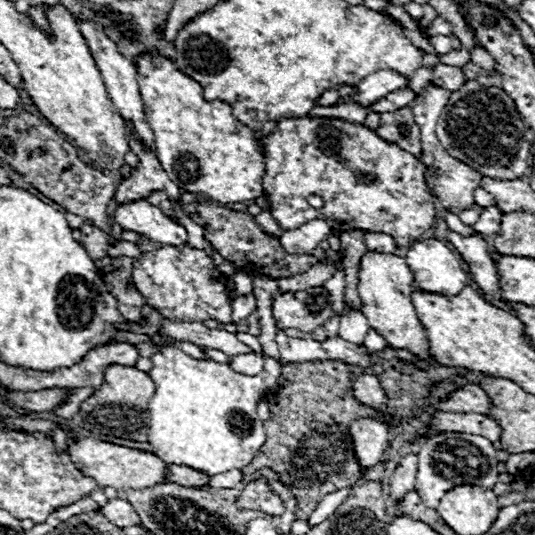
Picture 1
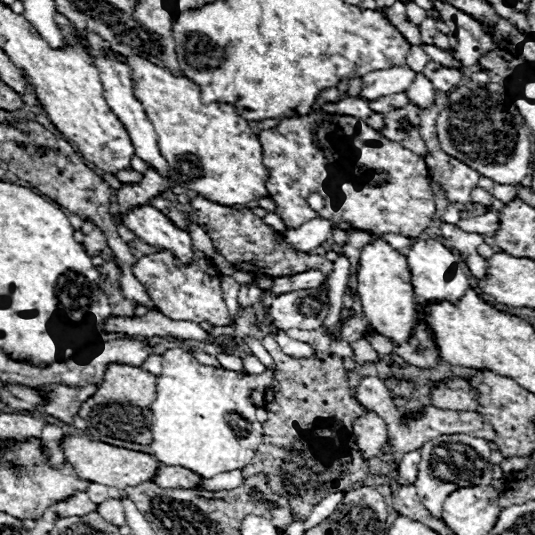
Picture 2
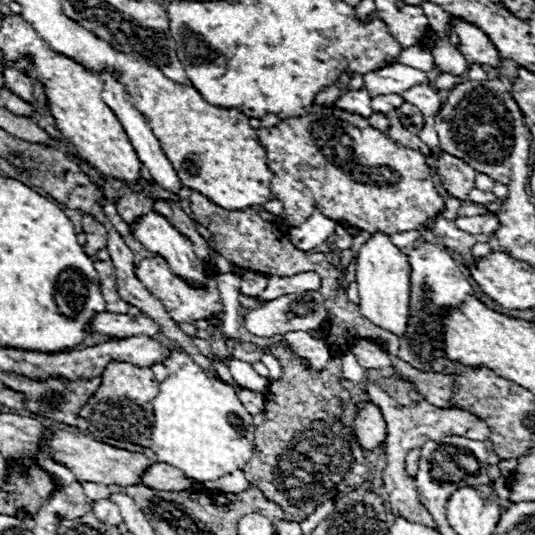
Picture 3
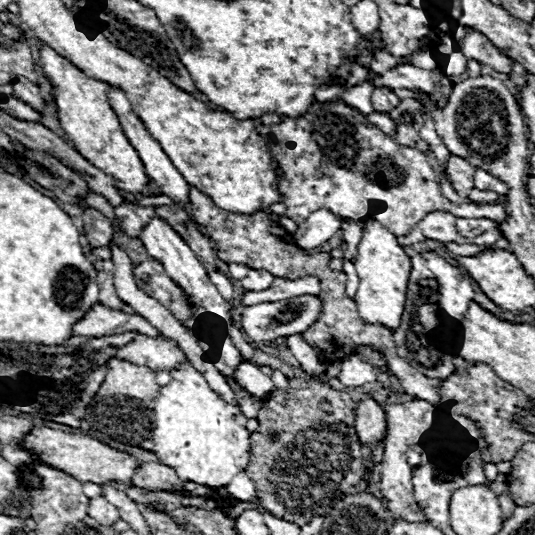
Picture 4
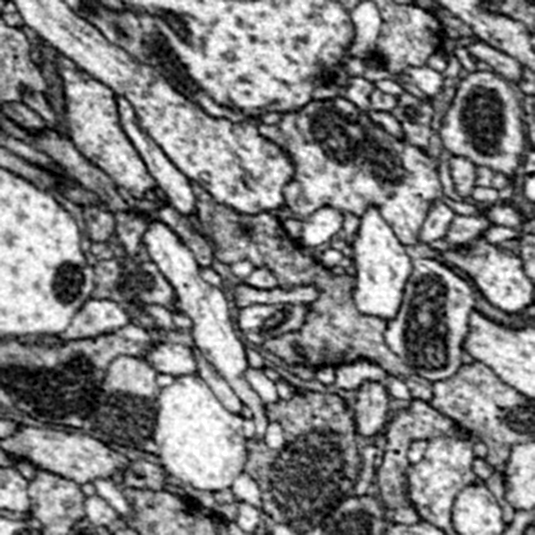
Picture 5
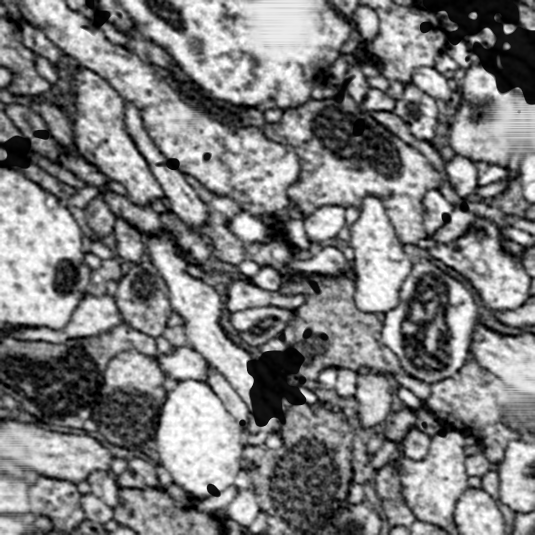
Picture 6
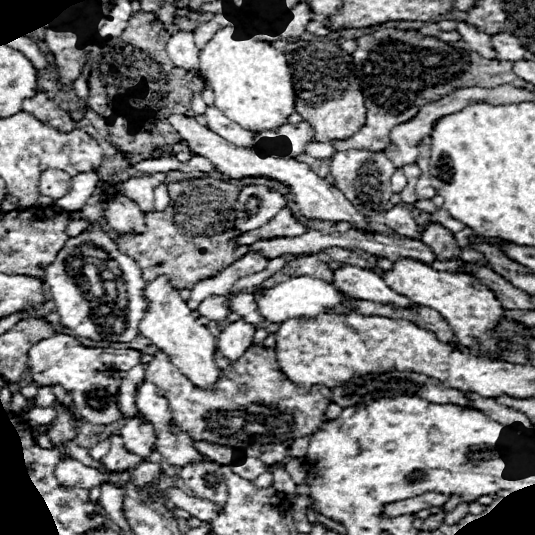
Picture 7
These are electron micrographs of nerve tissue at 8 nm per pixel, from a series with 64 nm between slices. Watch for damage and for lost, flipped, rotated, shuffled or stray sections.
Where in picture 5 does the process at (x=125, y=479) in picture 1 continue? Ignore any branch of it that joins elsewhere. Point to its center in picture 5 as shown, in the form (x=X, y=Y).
(x=79, y=458)

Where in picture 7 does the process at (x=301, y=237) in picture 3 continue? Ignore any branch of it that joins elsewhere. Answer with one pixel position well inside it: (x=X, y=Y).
(x=236, y=338)

